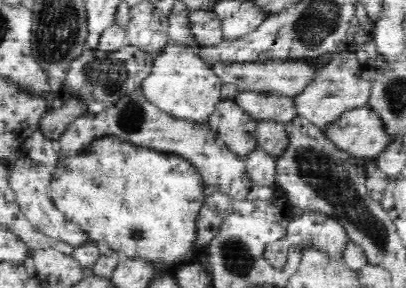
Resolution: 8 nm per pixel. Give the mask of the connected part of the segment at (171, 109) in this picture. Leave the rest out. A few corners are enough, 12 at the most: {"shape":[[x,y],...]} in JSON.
{"shape":[[170,41],[139,90],[172,119],[208,124],[219,77]]}

